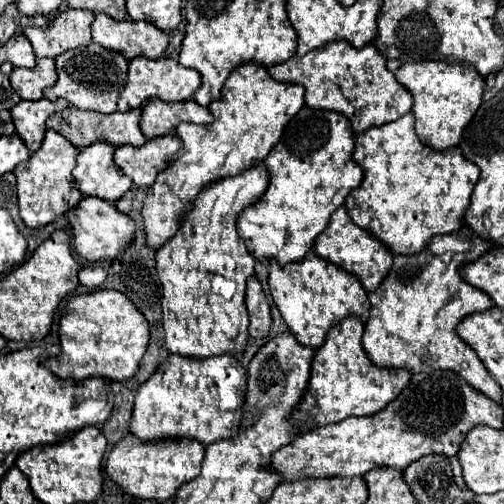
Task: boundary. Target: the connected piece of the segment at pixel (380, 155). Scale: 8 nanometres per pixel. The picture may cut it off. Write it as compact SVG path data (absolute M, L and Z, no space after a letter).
M412 113L356 135L354 163L362 167L364 179L346 197L344 207L358 227L380 239L394 255L420 253L434 235L456 233L480 177L476 165L466 161L460 149L434 151L422 145L414 133Z

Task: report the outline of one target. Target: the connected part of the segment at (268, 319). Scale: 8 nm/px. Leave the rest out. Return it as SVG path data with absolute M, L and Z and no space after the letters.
M256 277L248 279L248 289L246 289L246 307L250 313L250 337L252 339L262 339L270 333L272 325L272 315L270 315L270 305L262 293L262 287Z

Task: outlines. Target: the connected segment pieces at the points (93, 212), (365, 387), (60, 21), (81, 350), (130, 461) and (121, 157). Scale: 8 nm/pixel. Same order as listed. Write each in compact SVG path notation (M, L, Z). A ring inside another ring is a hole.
M84 197L74 209L68 211L68 221L74 233L74 251L86 261L104 261L114 259L122 253L134 239L134 221L120 213L112 203L102 201L100 197Z
M346 317L340 325L328 331L324 345L314 351L310 381L306 393L302 395L304 399L298 403L296 413L292 415L294 421L298 421L298 425L294 425L298 433L306 433L314 427L330 423L340 423L342 419L352 415L374 415L382 411L388 403L392 403L408 385L410 373L406 369L382 369L370 363L370 359L362 351L362 333L362 321L358 317Z
M66 9L58 13L48 27L26 27L22 33L32 43L36 57L58 57L68 49L76 49L92 41L92 21L92 11Z
M96 289L92 293L82 293L70 297L62 311L58 323L60 355L48 359L46 367L62 379L88 379L98 375L108 381L126 381L136 373L146 353L148 335L148 321L120 291Z
M128 433L112 449L112 453L106 461L106 475L116 485L120 485L124 493L128 493L132 497L166 501L172 495L176 495L180 485L198 477L202 457L204 457L204 447L198 441L166 439L166 441L142 443L142 441L138 441L138 437Z
M162 135L146 141L140 147L118 147L114 153L114 161L138 187L150 187L156 175L166 169L166 165L170 163L168 159L174 157L180 145L182 143L176 135Z

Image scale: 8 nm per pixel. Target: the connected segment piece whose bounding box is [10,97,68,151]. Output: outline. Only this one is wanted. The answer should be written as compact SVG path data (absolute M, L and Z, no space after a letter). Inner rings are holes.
M38 99L38 101L20 101L18 105L14 105L14 109L10 111L10 117L14 121L16 133L18 137L22 137L24 145L30 151L38 151L46 133L46 119L48 115L62 111L68 107L68 101L62 99Z

